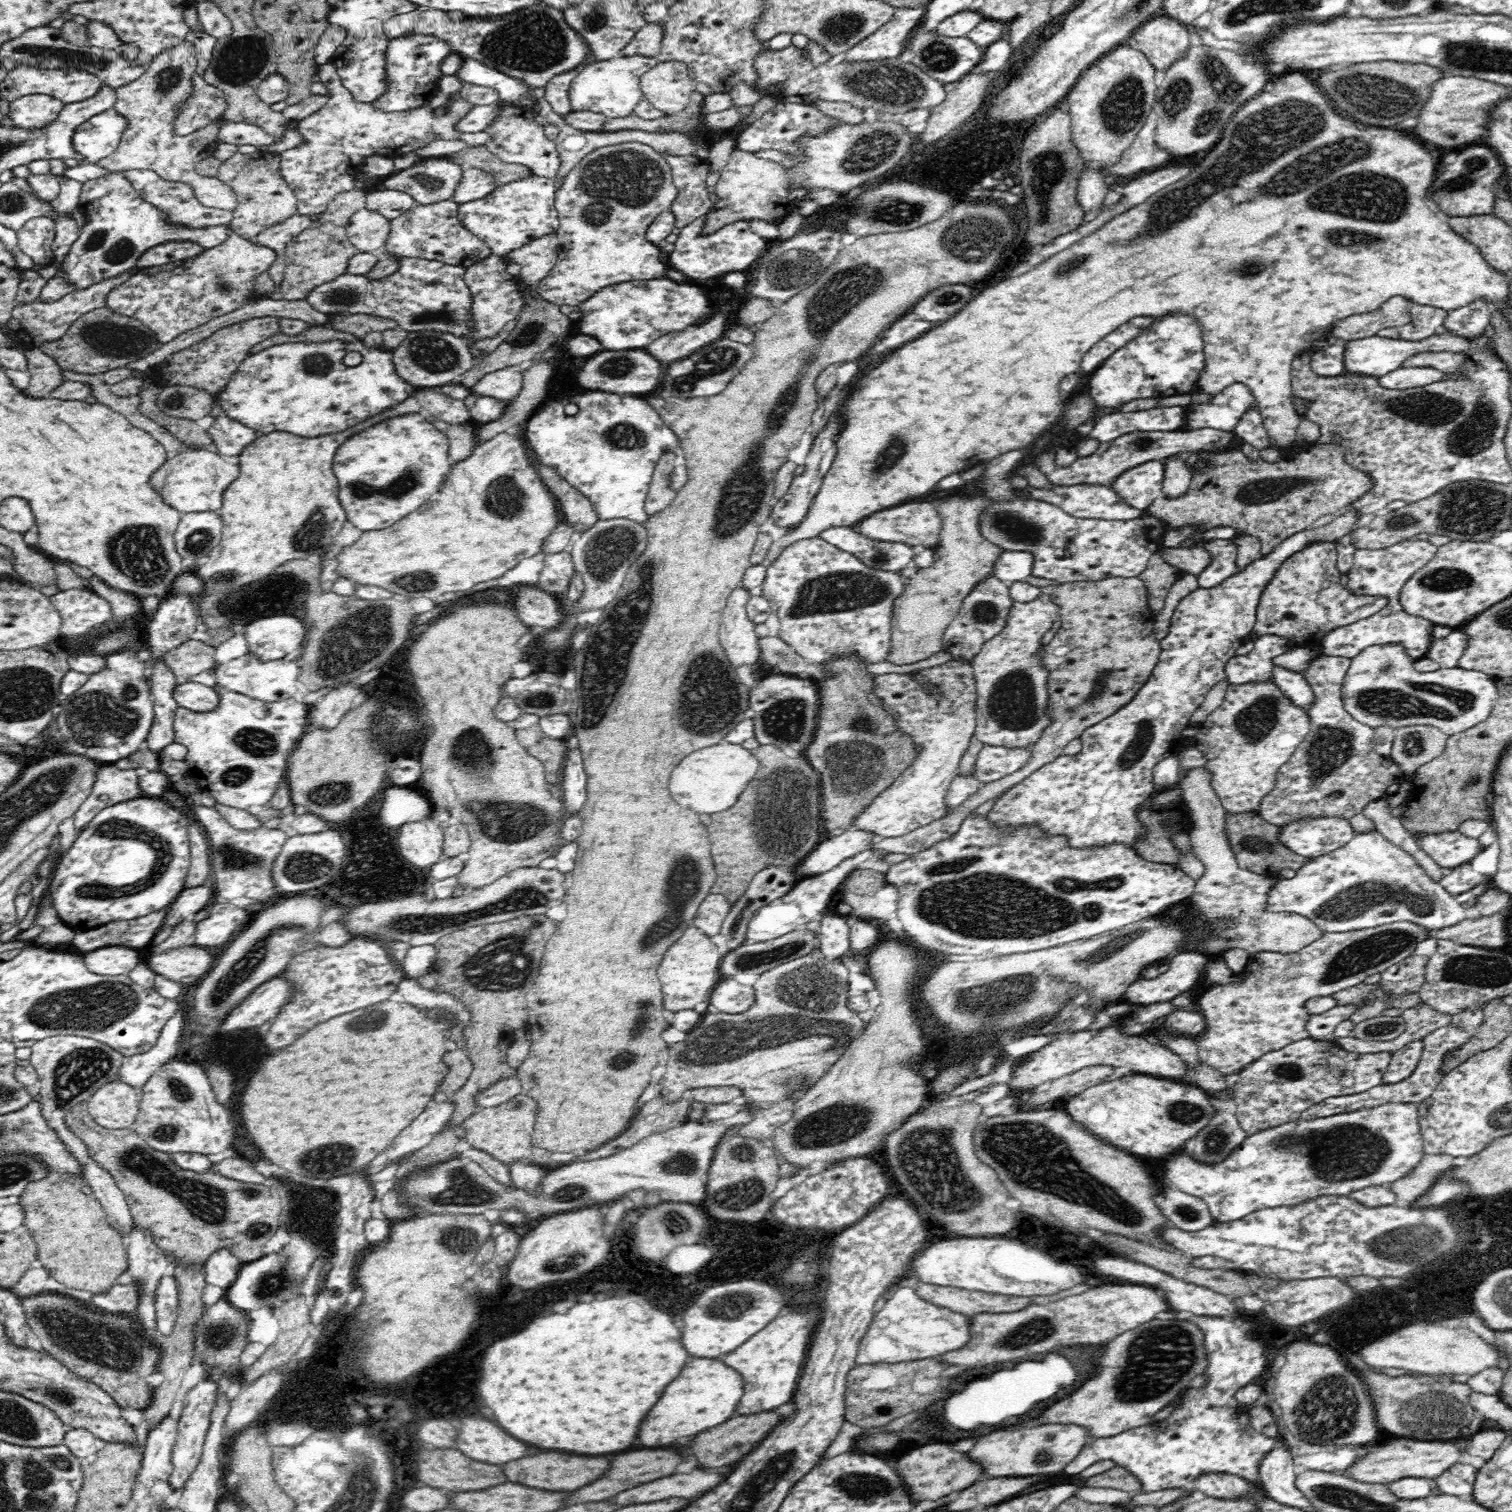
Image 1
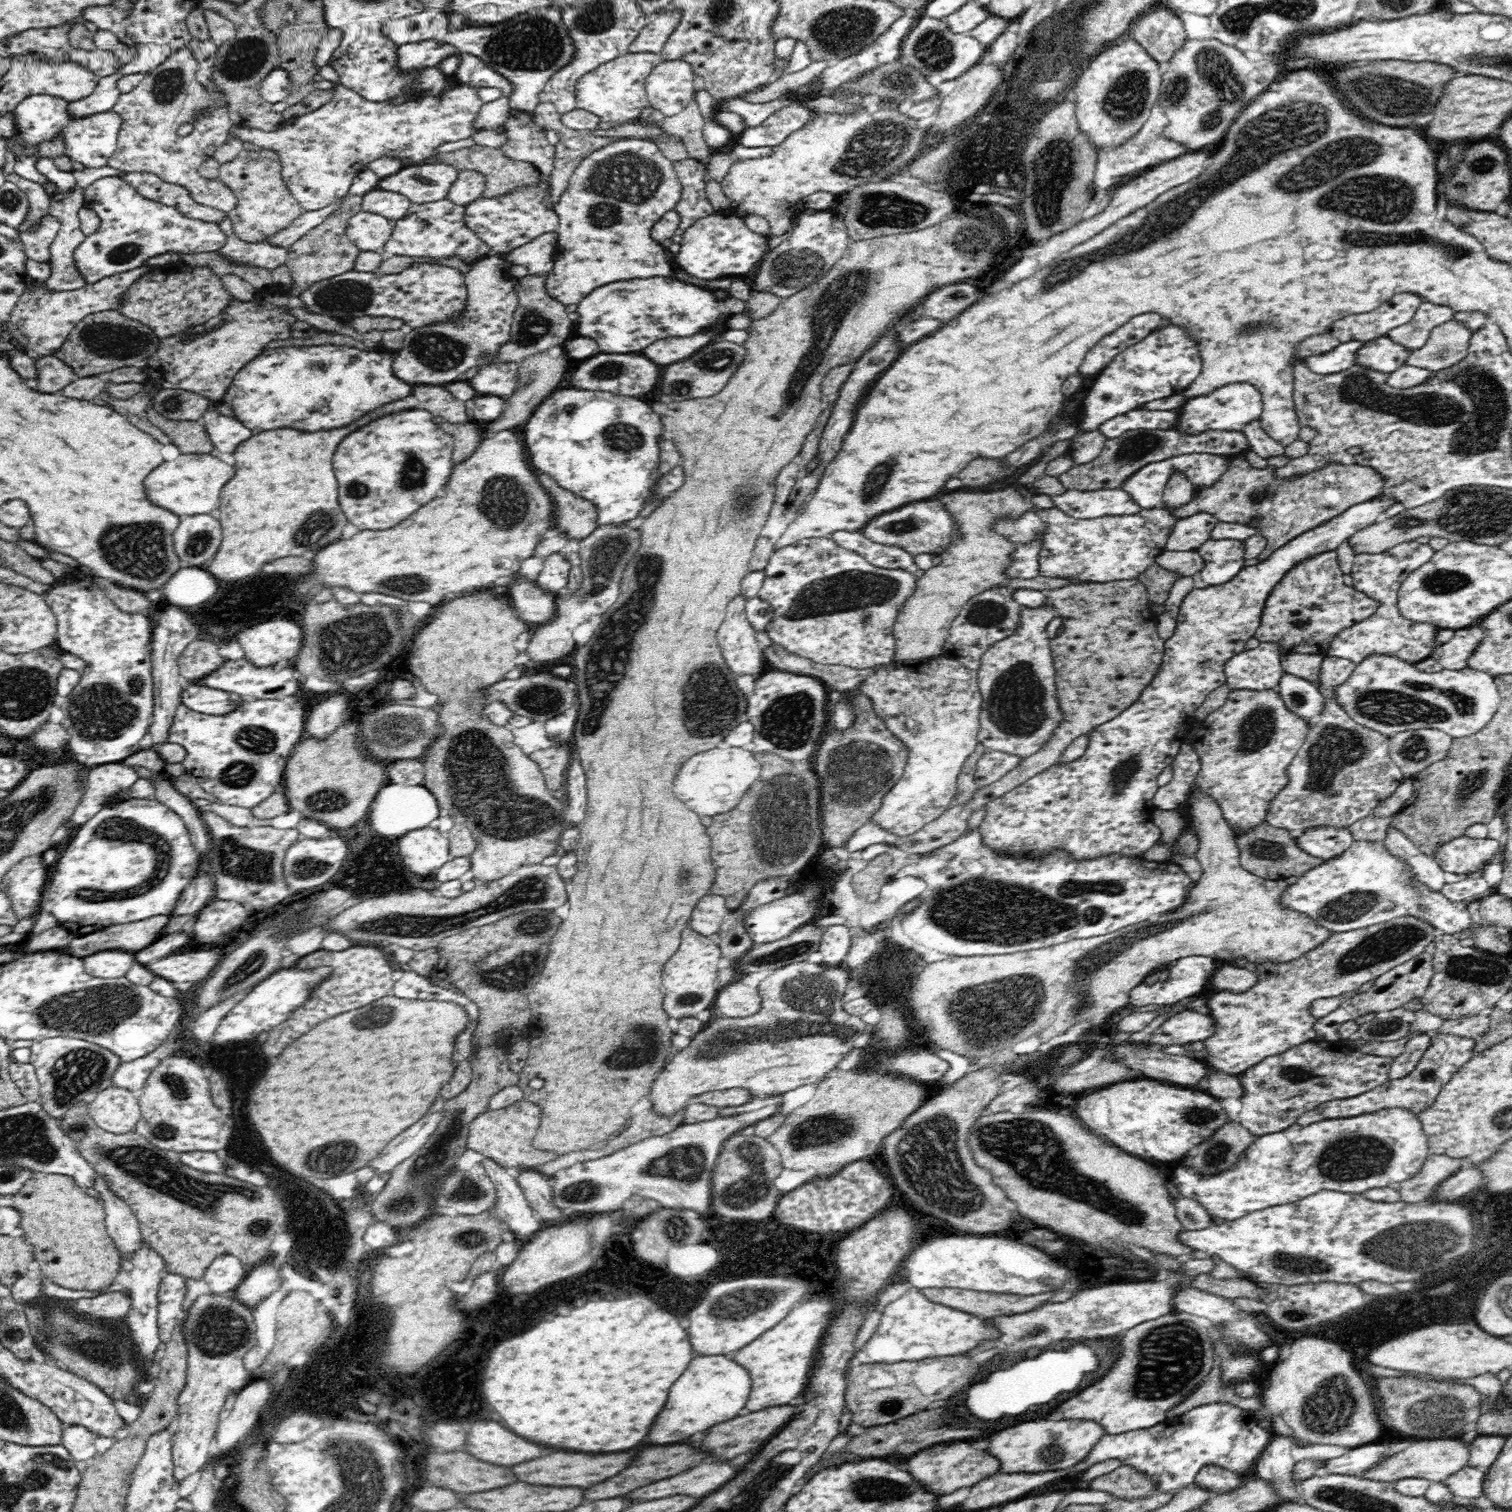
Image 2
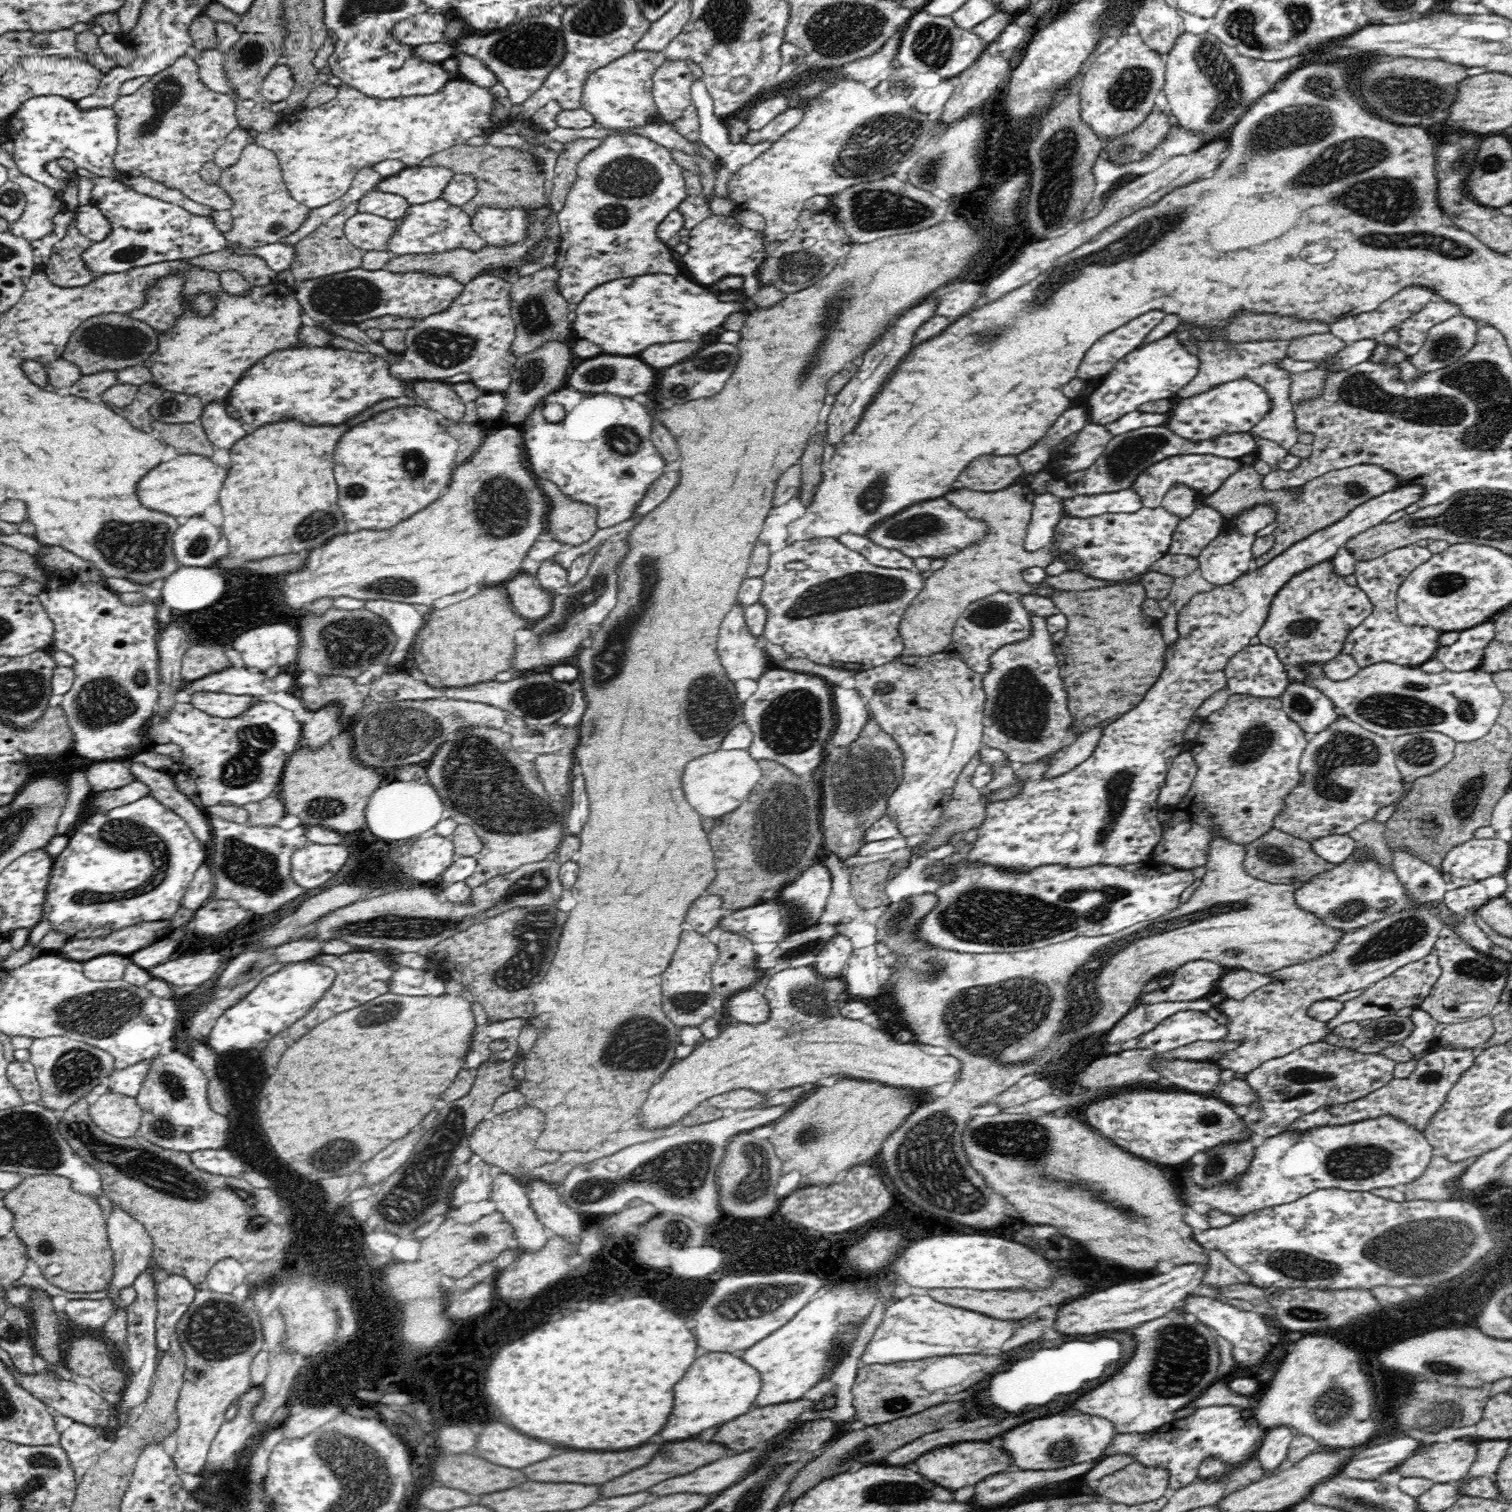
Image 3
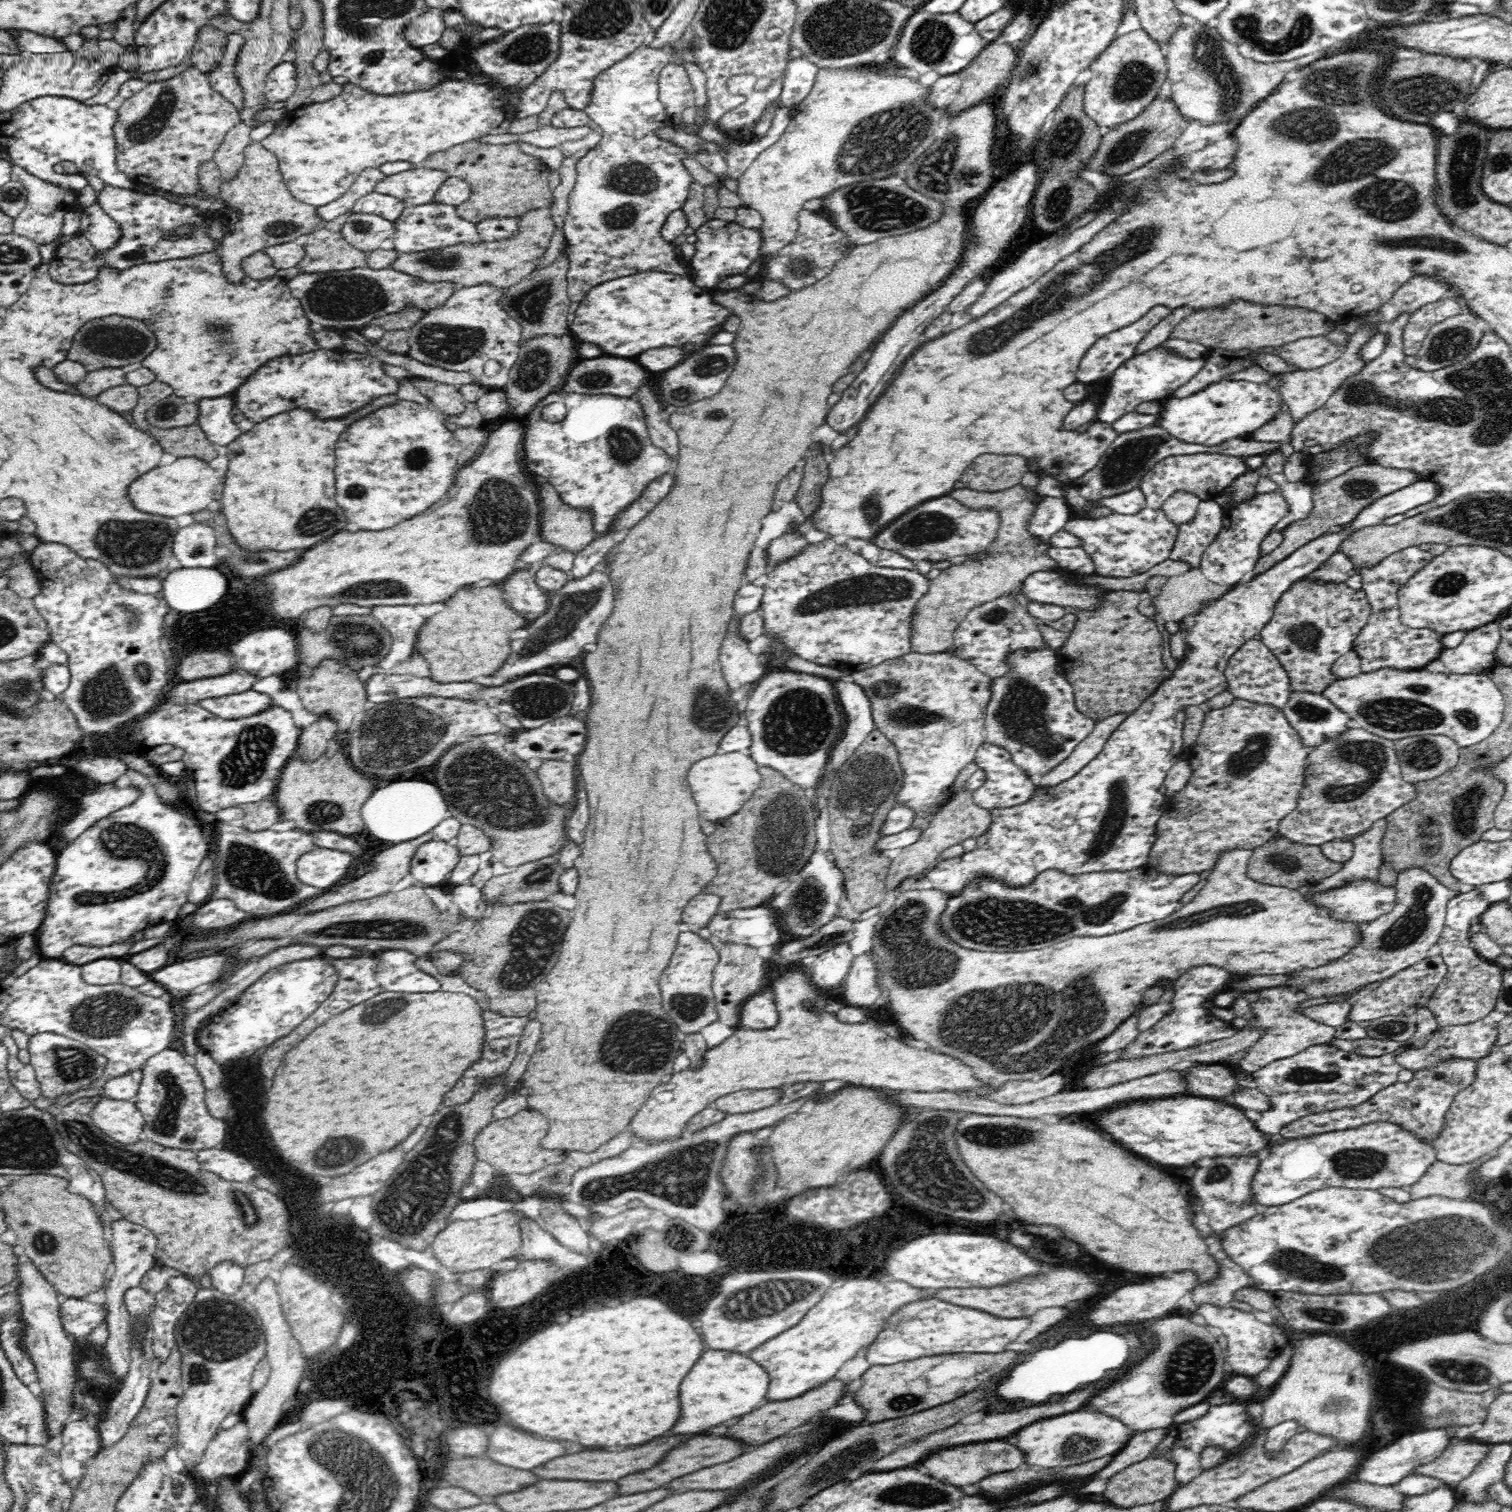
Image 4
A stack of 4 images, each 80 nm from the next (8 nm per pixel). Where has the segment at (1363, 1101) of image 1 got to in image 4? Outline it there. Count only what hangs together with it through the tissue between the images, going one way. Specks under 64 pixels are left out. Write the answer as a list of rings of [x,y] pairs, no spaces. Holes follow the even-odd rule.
[[[1450,1059],[1429,1071],[1416,1071],[1412,1082],[1392,1084],[1376,1093],[1370,1100],[1352,1108],[1341,1108],[1318,1114],[1303,1116],[1280,1128],[1276,1132],[1277,1141],[1303,1139],[1349,1128],[1358,1128],[1370,1123],[1392,1123],[1414,1135],[1416,1139],[1431,1144],[1444,1130],[1447,1112],[1456,1095],[1476,1082],[1476,1061],[1470,1059]]]

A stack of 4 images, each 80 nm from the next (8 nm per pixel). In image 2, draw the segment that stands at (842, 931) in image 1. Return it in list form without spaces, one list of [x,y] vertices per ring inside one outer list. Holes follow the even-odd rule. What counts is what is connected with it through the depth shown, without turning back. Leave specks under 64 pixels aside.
[[[843,925],[825,927],[819,951],[822,953],[822,966],[825,966],[827,973],[831,968],[841,967],[844,958],[850,952],[852,939],[850,931]]]

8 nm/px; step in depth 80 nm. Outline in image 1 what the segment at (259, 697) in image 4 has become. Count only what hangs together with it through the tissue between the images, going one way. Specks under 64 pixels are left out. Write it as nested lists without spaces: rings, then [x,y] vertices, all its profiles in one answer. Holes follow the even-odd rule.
[[[190,680],[180,681],[174,694],[180,707],[189,708],[194,712],[212,712],[220,702],[216,687]]]

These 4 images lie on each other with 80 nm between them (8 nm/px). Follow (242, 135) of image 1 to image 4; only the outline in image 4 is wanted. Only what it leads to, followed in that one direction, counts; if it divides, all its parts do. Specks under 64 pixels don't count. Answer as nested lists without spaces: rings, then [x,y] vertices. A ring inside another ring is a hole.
[[[452,78],[424,90],[388,95],[374,94],[347,82],[338,96],[290,111],[261,143],[276,155],[282,178],[295,199],[319,207],[340,198],[365,168],[380,168],[387,162],[398,161],[419,166],[436,152],[490,134],[508,133],[515,120],[515,112],[506,101],[505,94],[506,88],[495,83],[476,85]]]

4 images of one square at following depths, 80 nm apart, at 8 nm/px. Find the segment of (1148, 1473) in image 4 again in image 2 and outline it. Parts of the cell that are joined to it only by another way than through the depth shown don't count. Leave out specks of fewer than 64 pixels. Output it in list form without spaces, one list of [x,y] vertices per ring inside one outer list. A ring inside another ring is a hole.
[[[1130,1465],[1120,1466],[1091,1481],[1088,1484],[1091,1490],[1108,1493],[1112,1500],[1142,1500],[1160,1493],[1160,1483]]]

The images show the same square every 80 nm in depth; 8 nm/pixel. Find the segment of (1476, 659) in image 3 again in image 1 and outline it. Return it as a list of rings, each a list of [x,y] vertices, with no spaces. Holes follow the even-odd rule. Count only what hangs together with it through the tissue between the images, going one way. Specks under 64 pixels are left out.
[[[1462,628],[1454,629],[1446,638],[1433,640],[1426,656],[1438,662],[1441,668],[1459,667],[1460,656],[1464,654],[1470,639]]]

